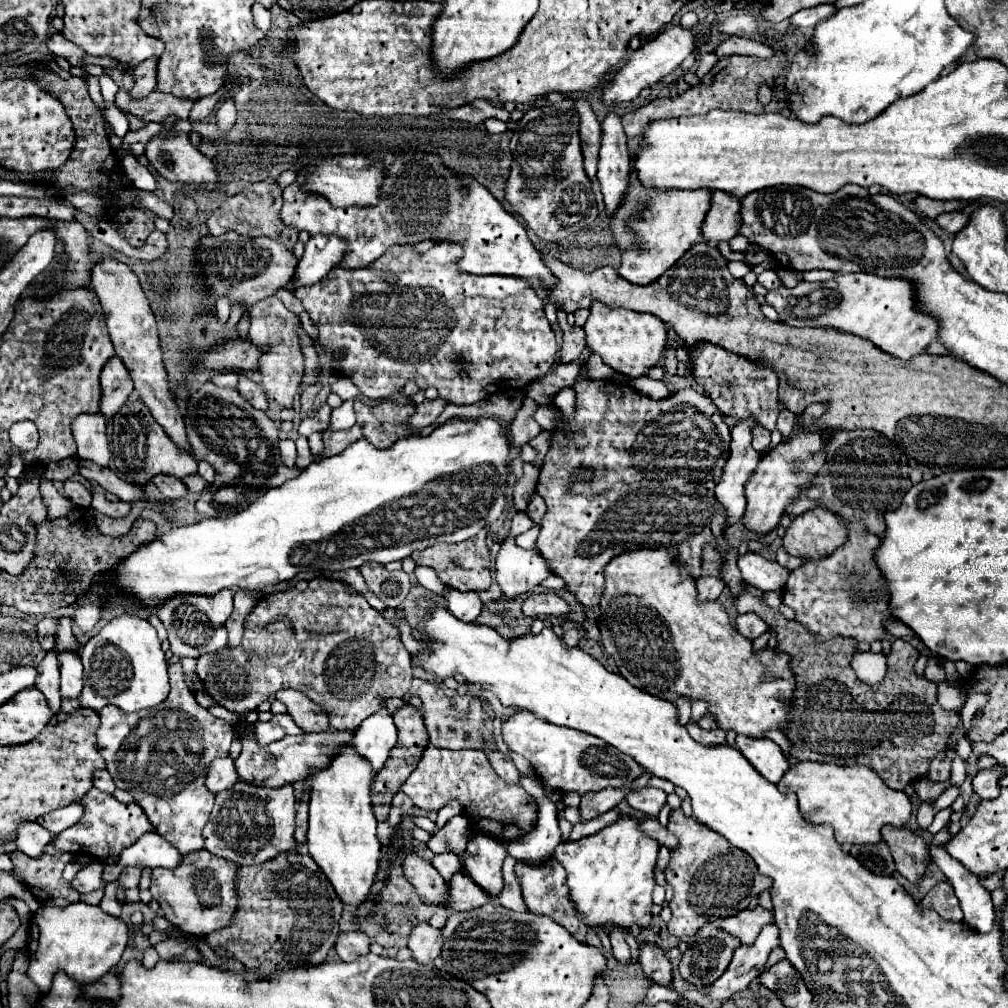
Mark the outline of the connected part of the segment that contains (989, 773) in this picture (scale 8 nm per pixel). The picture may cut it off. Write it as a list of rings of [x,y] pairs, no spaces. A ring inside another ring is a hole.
[[[995,768],[995,770],[981,770],[975,774],[973,778],[973,792],[979,796],[979,798],[997,798],[997,784],[999,784],[999,778],[1001,778],[1001,770],[1003,768]]]

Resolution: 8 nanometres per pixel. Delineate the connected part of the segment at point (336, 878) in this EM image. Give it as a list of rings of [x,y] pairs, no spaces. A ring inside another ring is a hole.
[[[353,746],[341,748],[329,768],[315,772],[307,782],[311,786],[307,830],[309,854],[329,878],[337,898],[351,906],[359,906],[369,900],[381,858],[381,844],[375,836],[377,820],[369,796],[371,782],[369,764],[353,752]]]

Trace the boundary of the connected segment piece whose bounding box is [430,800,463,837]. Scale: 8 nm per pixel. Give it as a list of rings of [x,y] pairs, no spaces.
[[[457,800],[451,801],[449,804],[444,806],[441,810],[438,812],[438,817],[436,820],[436,829],[431,832],[431,837],[436,834],[436,832],[446,823],[448,822],[452,817],[462,814],[463,809],[461,808],[461,805]]]

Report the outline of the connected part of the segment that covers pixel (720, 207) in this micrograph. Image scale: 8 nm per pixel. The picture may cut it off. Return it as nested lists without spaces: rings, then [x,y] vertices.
[[[725,192],[711,194],[711,206],[705,214],[701,234],[705,242],[721,242],[737,236],[741,220],[737,220],[737,208],[741,200],[735,196],[725,196]]]

